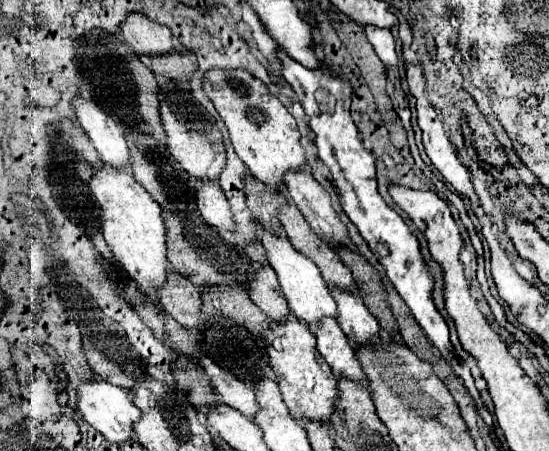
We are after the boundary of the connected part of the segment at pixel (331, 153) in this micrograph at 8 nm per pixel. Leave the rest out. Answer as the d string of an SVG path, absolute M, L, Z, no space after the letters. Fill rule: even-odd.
M282 51L278 53L278 57L282 61L284 79L292 85L298 101L302 103L306 115L310 117L310 129L316 133L318 157L322 159L322 163L330 169L332 177L334 177L334 185L338 189L342 209L346 211L350 221L358 227L360 235L368 241L368 245L372 247L374 253L376 253L378 243L384 243L388 247L390 255L380 257L380 263L384 265L386 275L390 277L390 281L394 283L400 297L410 307L414 319L424 329L424 333L428 335L432 345L438 347L442 357L452 357L448 325L446 325L444 317L438 313L438 309L434 307L434 301L430 297L434 281L422 261L418 239L410 233L404 219L396 211L392 211L376 191L374 157L372 157L372 153L368 153L364 149L362 141L358 139L358 129L350 117L350 95L352 95L350 83L340 77L334 77L324 65L316 71L310 71L306 67L302 67L300 63L296 63L294 59L286 57L286 53L282 53Z

